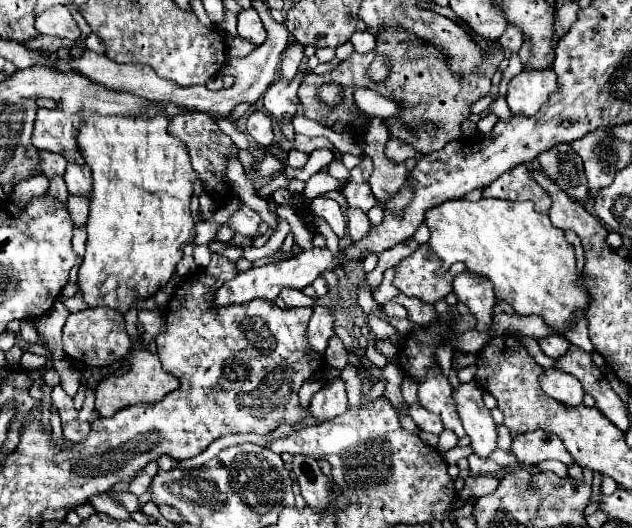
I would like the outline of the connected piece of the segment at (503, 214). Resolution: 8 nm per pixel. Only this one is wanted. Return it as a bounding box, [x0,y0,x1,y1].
[424,199,590,335]

